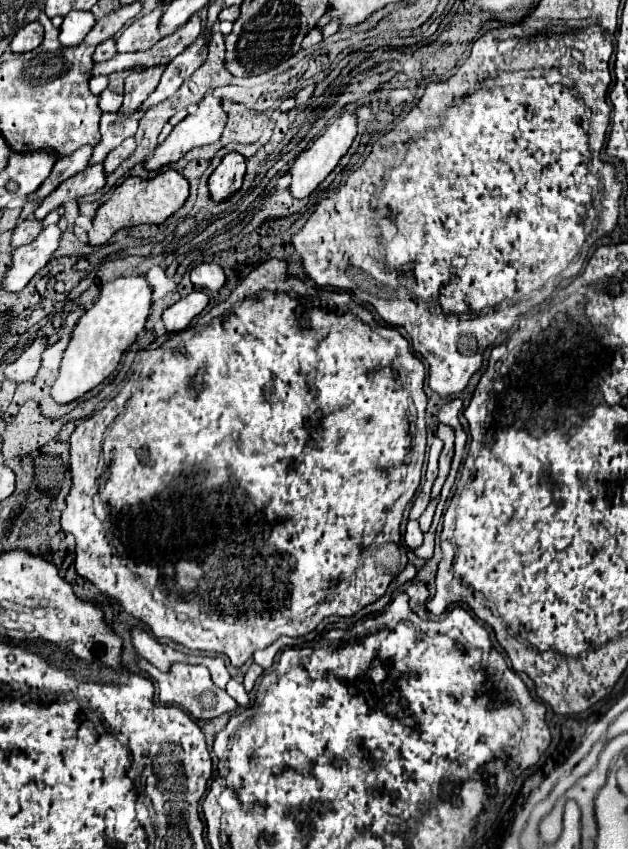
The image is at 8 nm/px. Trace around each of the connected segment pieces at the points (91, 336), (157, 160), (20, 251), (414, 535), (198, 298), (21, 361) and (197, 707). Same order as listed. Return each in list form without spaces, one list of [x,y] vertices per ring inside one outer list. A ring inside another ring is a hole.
[[[140,274],[122,276],[102,286],[100,298],[78,320],[70,344],[64,352],[60,374],[52,388],[52,398],[58,404],[66,404],[84,396],[116,370],[126,348],[144,330],[150,304],[152,304],[152,288],[148,280]]]
[[[214,90],[208,92],[202,102],[198,104],[196,112],[190,112],[178,126],[174,126],[174,130],[170,132],[170,136],[154,150],[152,154],[152,160],[146,160],[146,168],[148,170],[158,170],[166,164],[172,164],[172,162],[178,162],[188,150],[196,148],[196,146],[204,146],[204,144],[212,144],[212,142],[218,142],[220,140],[220,134],[226,126],[226,120],[228,120],[228,112],[224,112],[222,108],[222,100],[218,96],[214,96]]]
[[[50,224],[40,232],[40,236],[34,242],[22,248],[16,248],[12,252],[12,258],[14,258],[12,268],[8,270],[4,284],[2,284],[4,290],[8,292],[22,290],[32,280],[32,276],[48,264],[48,260],[52,258],[54,250],[60,244],[60,236],[62,236],[60,226]]]
[[[408,520],[408,524],[406,524],[406,534],[404,534],[404,542],[406,542],[406,546],[410,546],[412,550],[422,544],[422,530],[420,530],[420,526],[418,526],[418,520]]]
[[[192,292],[186,298],[178,300],[174,306],[170,306],[164,314],[162,320],[166,324],[168,332],[178,332],[184,330],[194,316],[198,316],[208,304],[208,296],[204,292]]]
[[[38,338],[30,344],[30,348],[12,364],[8,364],[4,368],[4,376],[12,382],[26,382],[30,378],[36,376],[38,368],[40,368],[40,354],[46,348],[46,340]]]
[[[138,658],[136,664],[144,674],[152,676],[158,682],[158,690],[160,690],[158,700],[162,704],[176,704],[176,706],[184,708],[186,712],[190,712],[198,720],[210,720],[210,718],[216,718],[220,714],[234,712],[238,708],[238,704],[226,694],[226,690],[220,690],[212,682],[208,668],[202,664],[172,664],[168,672],[160,672],[158,668],[154,668],[144,658]]]

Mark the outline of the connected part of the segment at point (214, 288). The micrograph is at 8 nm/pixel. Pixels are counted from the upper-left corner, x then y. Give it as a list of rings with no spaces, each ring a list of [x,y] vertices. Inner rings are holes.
[[[204,262],[204,264],[198,264],[192,272],[190,272],[190,278],[192,278],[192,284],[196,288],[202,288],[206,292],[220,292],[220,288],[224,286],[226,282],[226,276],[224,276],[224,270],[214,264],[214,262]]]

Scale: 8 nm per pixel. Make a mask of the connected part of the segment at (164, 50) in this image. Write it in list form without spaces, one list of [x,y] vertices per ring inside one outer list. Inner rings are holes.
[[[194,14],[190,16],[190,20],[178,28],[178,32],[158,40],[150,50],[146,52],[132,52],[132,54],[116,54],[110,60],[104,62],[94,62],[90,76],[108,76],[112,72],[118,70],[132,70],[138,66],[154,66],[154,64],[168,64],[174,56],[178,56],[180,52],[184,52],[202,32],[202,22],[200,16]]]

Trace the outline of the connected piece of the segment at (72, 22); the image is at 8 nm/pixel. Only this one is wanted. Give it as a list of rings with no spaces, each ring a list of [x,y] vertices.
[[[68,12],[60,26],[60,44],[64,48],[78,46],[86,38],[86,34],[94,26],[94,22],[96,20],[94,20],[92,12]]]

